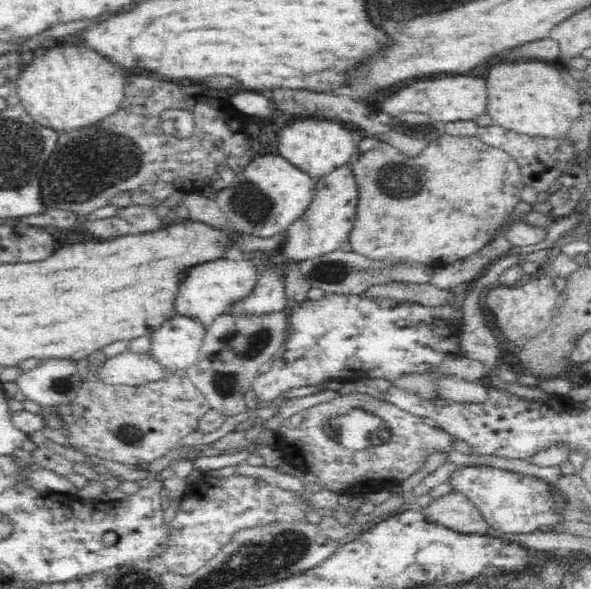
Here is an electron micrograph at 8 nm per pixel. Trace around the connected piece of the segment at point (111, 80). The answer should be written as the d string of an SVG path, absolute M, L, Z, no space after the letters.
M57 41L53 47L45 48L42 55L23 66L16 81L17 93L25 111L33 117L33 121L57 133L65 133L65 131L73 131L73 129L99 123L115 115L125 97L125 76L126 72L113 61L107 60L105 56L93 53L91 49L77 46L77 44Z

